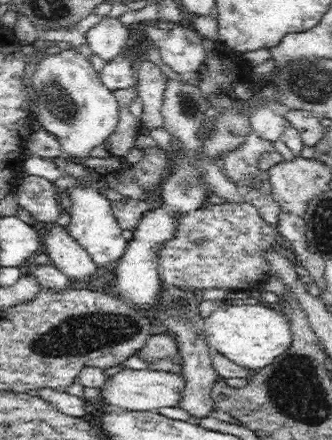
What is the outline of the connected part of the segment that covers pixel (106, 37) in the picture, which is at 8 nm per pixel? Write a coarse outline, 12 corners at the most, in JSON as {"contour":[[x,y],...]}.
{"contour":[[108,18],[87,30],[92,54],[109,63],[126,49],[130,26]]}

